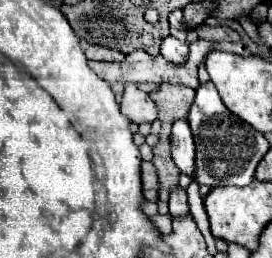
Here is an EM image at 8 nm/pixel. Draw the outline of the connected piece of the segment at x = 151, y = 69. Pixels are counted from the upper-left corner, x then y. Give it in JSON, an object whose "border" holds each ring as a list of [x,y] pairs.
{"border":[[[207,40],[193,42],[191,50],[189,50],[189,60],[183,66],[175,66],[175,64],[167,62],[163,56],[149,56],[145,50],[135,50],[131,54],[127,54],[125,60],[119,62],[119,64],[117,62],[89,62],[89,66],[97,76],[101,76],[109,84],[115,84],[115,82],[123,82],[123,84],[127,84],[127,82],[135,82],[135,84],[139,84],[139,82],[157,82],[157,84],[169,82],[171,84],[173,82],[173,84],[183,84],[183,86],[189,86],[189,88],[197,90],[199,88],[197,66],[205,60],[205,56],[211,50],[215,50],[213,42],[207,42]]]}

